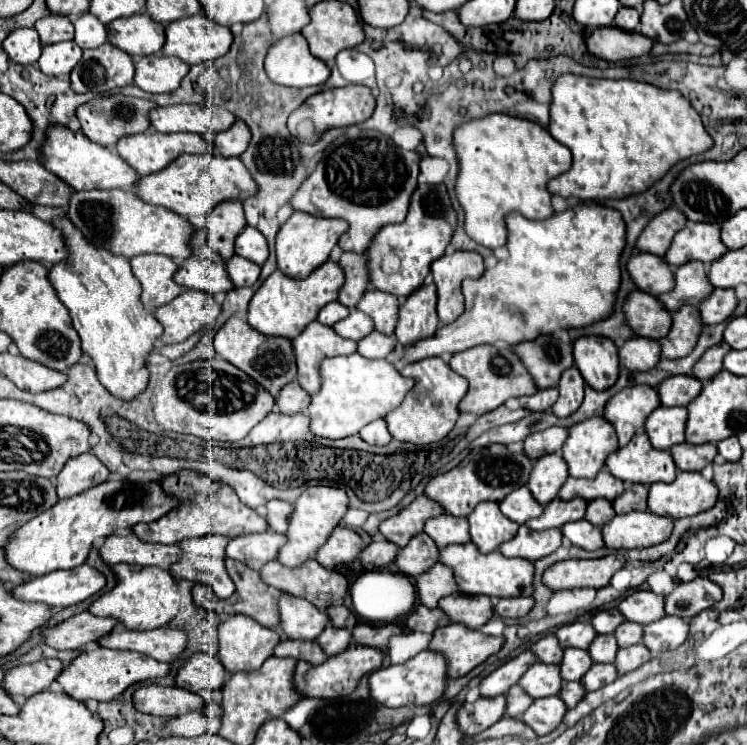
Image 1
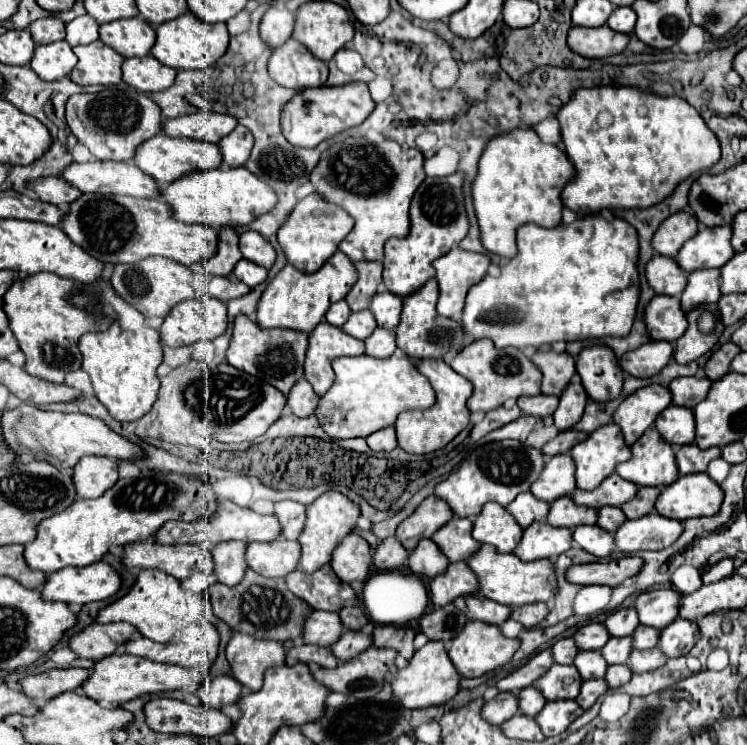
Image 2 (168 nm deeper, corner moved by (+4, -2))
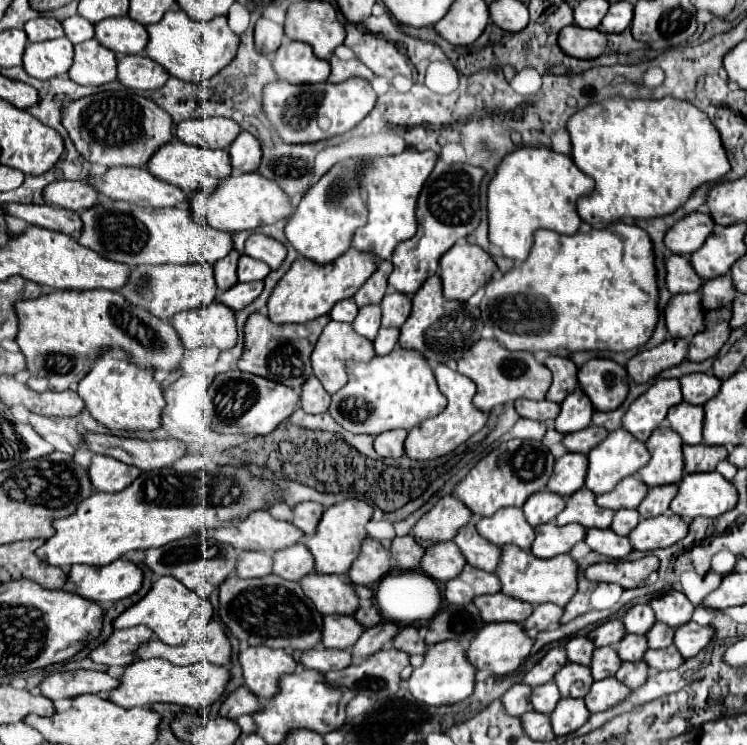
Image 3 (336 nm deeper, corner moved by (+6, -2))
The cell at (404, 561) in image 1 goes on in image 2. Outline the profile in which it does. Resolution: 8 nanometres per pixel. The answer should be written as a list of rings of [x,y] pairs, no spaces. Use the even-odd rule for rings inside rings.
[[[421,539],[419,545],[409,553],[409,559],[407,559],[411,573],[419,577],[439,575],[441,571],[445,571],[445,563],[449,561],[445,559],[441,549],[431,539]]]

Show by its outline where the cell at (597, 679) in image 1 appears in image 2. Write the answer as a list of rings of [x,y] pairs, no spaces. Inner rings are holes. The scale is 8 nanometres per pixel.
[[[609,665],[607,667],[607,673],[605,673],[605,681],[607,681],[607,685],[609,687],[621,687],[621,685],[625,685],[629,679],[631,679],[631,671],[629,671],[629,667],[627,665]]]

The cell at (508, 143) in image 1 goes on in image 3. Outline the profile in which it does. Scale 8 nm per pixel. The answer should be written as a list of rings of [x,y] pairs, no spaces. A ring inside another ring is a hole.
[[[523,147],[509,153],[497,167],[487,191],[489,241],[513,261],[525,261],[533,247],[533,235],[539,229],[551,229],[575,235],[581,225],[577,213],[579,197],[591,195],[595,183],[585,175],[569,155],[555,153],[547,147]]]

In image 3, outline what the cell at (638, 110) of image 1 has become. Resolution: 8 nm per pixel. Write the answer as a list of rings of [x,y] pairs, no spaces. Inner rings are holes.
[[[673,97],[665,99],[607,99],[601,105],[589,105],[577,111],[569,123],[575,165],[595,179],[595,191],[579,199],[577,209],[585,223],[593,227],[607,227],[621,219],[651,219],[675,213],[693,195],[693,191],[705,183],[719,181],[731,171],[727,153],[723,149],[719,131],[707,117],[689,101]]]

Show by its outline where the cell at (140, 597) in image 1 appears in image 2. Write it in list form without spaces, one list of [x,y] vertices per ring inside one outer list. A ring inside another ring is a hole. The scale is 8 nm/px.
[[[141,569],[129,593],[99,611],[97,623],[125,621],[131,623],[143,637],[149,637],[151,641],[167,643],[183,623],[185,615],[187,615],[187,603],[185,603],[185,593],[179,587],[179,581],[171,575],[165,575],[159,569]]]

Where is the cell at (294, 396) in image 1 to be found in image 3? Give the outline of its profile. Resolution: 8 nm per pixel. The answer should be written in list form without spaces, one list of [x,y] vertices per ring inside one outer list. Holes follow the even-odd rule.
[[[317,377],[307,379],[307,383],[303,385],[303,393],[301,393],[301,407],[307,413],[325,413],[331,405],[331,395],[323,389],[321,381]]]

